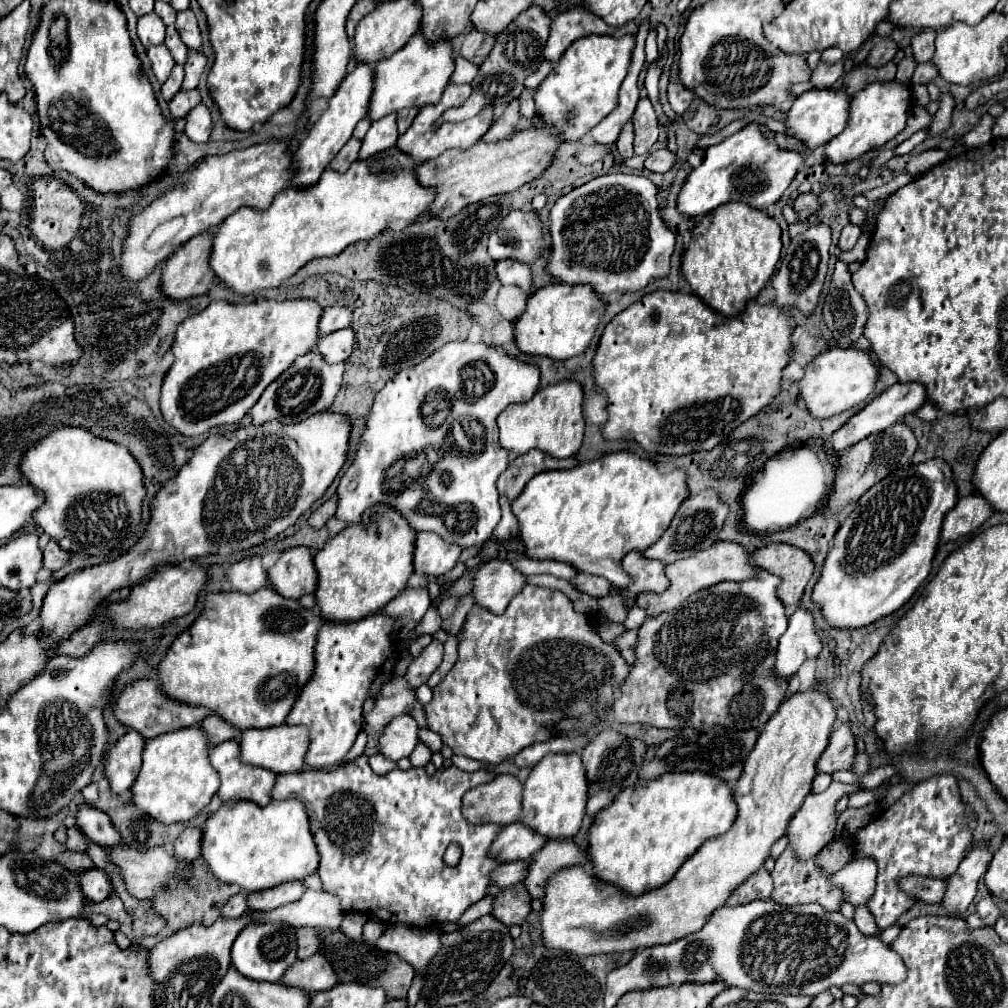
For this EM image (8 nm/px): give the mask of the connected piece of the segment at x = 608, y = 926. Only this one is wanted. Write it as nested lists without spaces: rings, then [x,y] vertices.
[[[818,687],[786,699],[768,719],[754,751],[746,757],[742,777],[734,789],[734,803],[738,805],[734,825],[722,837],[706,841],[664,887],[630,897],[592,877],[584,865],[556,871],[544,887],[542,945],[574,955],[622,953],[670,943],[702,929],[706,917],[722,907],[746,877],[762,869],[772,845],[786,833],[790,819],[810,793],[812,779],[818,773],[816,761],[828,745],[834,721],[834,703]]]

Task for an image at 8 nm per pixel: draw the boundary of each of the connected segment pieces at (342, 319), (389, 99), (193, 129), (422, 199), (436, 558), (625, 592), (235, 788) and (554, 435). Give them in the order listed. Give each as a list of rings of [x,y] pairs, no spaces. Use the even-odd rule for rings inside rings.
[[[330,307],[330,309],[324,309],[322,321],[320,321],[320,327],[318,327],[318,337],[326,337],[328,333],[334,333],[338,329],[348,327],[350,319],[352,319],[350,307]]]
[[[416,33],[400,51],[374,65],[374,91],[368,103],[366,117],[370,121],[378,121],[406,107],[424,107],[438,103],[444,87],[450,81],[452,71],[454,71],[454,61],[452,61],[450,39],[438,41],[436,45],[428,45],[422,33]]]
[[[204,103],[196,105],[188,115],[186,115],[186,129],[184,133],[194,141],[194,143],[206,143],[210,133],[212,133],[212,117],[210,111]]]
[[[392,147],[366,161],[354,161],[346,173],[326,169],[318,185],[312,185],[308,189],[282,189],[282,193],[274,197],[272,205],[264,213],[258,213],[254,209],[240,209],[238,213],[230,215],[212,237],[210,269],[226,287],[242,297],[262,289],[274,289],[280,287],[282,281],[296,275],[308,261],[318,257],[334,257],[356,241],[372,239],[382,233],[390,221],[414,221],[430,207],[434,197],[434,189],[426,189],[416,183],[414,159]]]
[[[418,533],[414,541],[414,559],[412,559],[414,573],[428,577],[444,575],[456,565],[460,553],[462,549],[458,545],[446,543],[436,533]]]
[[[640,551],[626,553],[622,559],[622,569],[630,575],[630,585],[626,589],[618,589],[626,609],[634,605],[638,593],[662,593],[668,587],[664,563],[646,559]]]
[[[234,739],[224,741],[222,745],[216,745],[216,747],[210,749],[210,763],[218,771],[218,775],[220,775],[218,797],[222,799],[222,803],[228,803],[228,805],[234,805],[234,803],[244,801],[244,799],[246,801],[254,801],[260,807],[268,805],[272,801],[272,787],[274,787],[276,775],[270,773],[270,771],[266,771],[266,769],[244,765],[238,757],[240,757],[240,745]]]
[[[562,381],[536,391],[536,395],[522,405],[506,407],[498,417],[500,445],[514,455],[528,453],[530,449],[540,449],[556,459],[566,459],[576,455],[584,437],[582,399],[584,393],[580,383]]]

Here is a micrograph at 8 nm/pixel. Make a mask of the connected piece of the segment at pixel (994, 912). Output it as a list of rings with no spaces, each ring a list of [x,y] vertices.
[[[984,897],[984,899],[980,899],[978,903],[976,903],[976,913],[978,913],[978,917],[984,921],[984,925],[994,925],[996,923],[996,919],[1000,917],[1000,913],[998,913],[998,907],[994,905],[994,901],[992,901],[992,897]]]

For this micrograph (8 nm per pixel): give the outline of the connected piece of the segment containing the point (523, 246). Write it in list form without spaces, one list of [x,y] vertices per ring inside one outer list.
[[[510,211],[490,233],[488,253],[494,261],[516,259],[532,263],[544,245],[542,221],[536,211]]]

